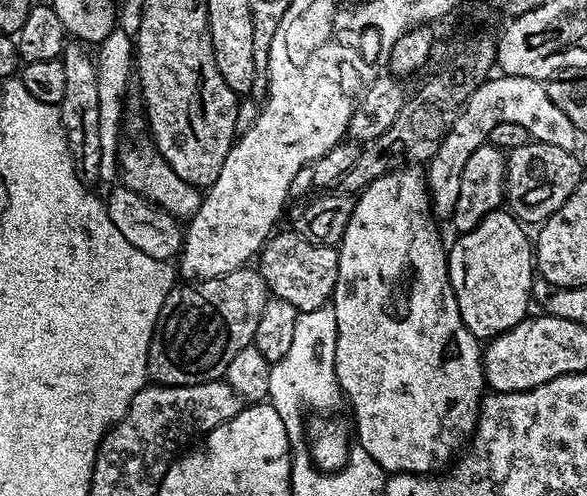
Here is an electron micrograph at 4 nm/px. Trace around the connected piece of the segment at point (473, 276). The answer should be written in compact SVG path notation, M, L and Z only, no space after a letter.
M508 209L493 210L474 230L460 235L454 246L447 250L449 259L449 279L459 304L459 316L463 324L479 340L488 340L496 334L515 328L530 313L529 293L535 279L535 246L525 235L526 227L514 218Z

